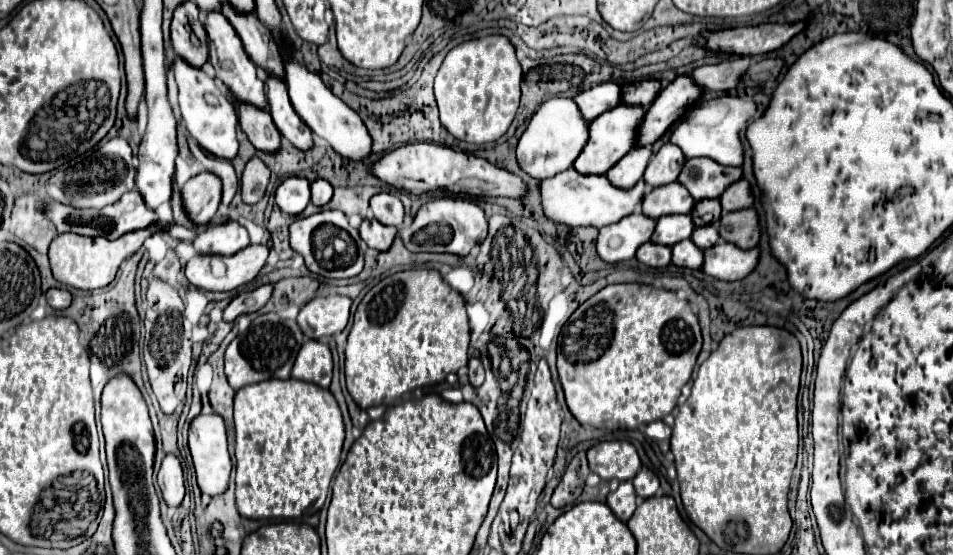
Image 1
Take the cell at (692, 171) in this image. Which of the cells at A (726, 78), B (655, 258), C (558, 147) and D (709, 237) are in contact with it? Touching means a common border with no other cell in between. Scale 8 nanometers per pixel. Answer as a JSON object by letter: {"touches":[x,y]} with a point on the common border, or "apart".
{"A":"apart","B":"apart","C":"apart","D":"apart"}

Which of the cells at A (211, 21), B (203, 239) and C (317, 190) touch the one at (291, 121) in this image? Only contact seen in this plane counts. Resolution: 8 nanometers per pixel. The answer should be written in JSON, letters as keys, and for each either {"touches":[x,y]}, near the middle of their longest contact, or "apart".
{"A":{"touches":[265,93]},"B":"apart","C":"apart"}

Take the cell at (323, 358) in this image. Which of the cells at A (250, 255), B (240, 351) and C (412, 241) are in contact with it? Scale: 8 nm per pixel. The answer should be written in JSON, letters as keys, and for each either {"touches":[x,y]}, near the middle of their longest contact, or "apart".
{"A":"apart","B":{"touches":[296,357]},"C":"apart"}

